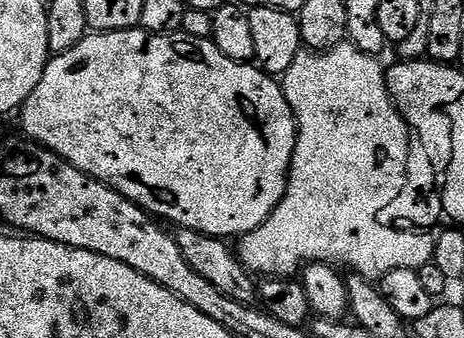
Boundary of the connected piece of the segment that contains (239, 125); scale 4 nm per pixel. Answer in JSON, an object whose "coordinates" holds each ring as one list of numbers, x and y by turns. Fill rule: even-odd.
{"coordinates":[[133,29,85,35,82,42,74,45,74,49,49,58,34,93,30,93,30,97,20,108,18,118,21,129,25,131,21,132,31,142,40,144,47,151,53,151,58,157,74,165,74,169,94,177,107,187,113,187,157,220,169,219,170,222,176,223,177,228,189,227,203,235,212,235,225,241,250,234,268,220,270,213,274,213,274,209,284,199,288,170,296,148,296,118,292,116,283,86,273,76,260,70,259,66,230,61,230,57,219,51,211,39,190,37,183,33,151,35,149,31]]}

